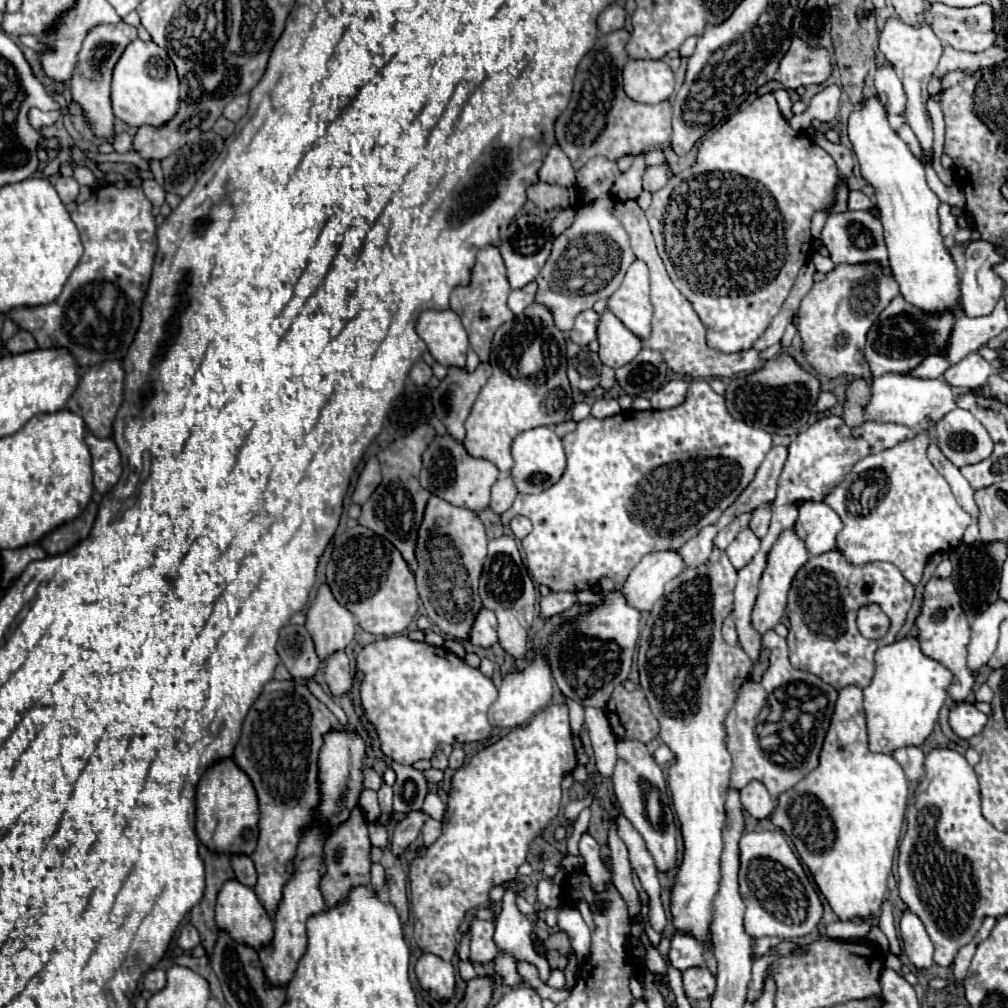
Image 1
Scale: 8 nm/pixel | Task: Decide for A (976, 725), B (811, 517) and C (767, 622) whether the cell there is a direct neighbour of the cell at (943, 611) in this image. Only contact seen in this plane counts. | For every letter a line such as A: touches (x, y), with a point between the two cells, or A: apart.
A: touches (960, 703)
B: apart
C: apart

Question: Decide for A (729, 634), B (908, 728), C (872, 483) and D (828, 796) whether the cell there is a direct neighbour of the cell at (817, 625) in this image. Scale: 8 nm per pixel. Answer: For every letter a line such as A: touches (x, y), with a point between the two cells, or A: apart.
A: apart
B: touches (874, 661)
C: touches (876, 560)
D: touches (851, 684)

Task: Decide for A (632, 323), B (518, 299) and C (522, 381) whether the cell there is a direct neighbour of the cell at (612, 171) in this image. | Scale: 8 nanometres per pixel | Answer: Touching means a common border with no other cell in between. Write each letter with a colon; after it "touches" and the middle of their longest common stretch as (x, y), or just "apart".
A: touches (621, 281)
B: touches (536, 290)
C: touches (551, 316)

